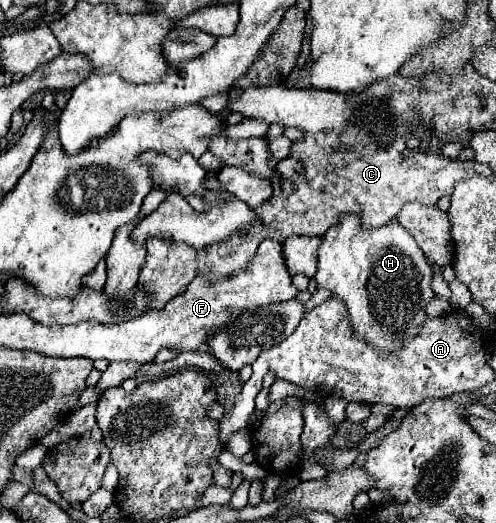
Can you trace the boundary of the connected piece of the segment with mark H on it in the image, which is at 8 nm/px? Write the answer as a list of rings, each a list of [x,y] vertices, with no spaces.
[[[342,215],[338,225],[322,237],[314,279],[346,303],[354,331],[360,337],[372,347],[390,353],[416,335],[426,319],[424,307],[434,297],[430,289],[432,273],[416,239],[400,223],[364,229],[358,215]]]

